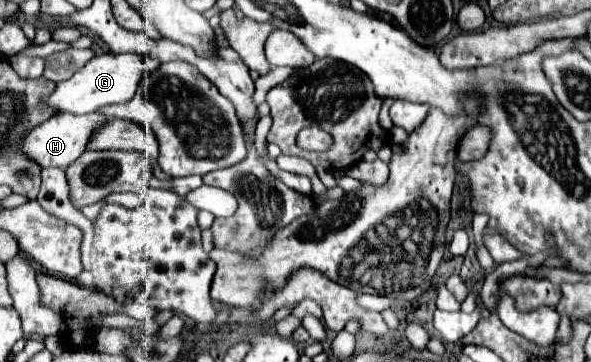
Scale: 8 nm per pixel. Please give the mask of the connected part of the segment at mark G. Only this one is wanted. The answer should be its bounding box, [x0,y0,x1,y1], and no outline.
[47,53,161,113]

